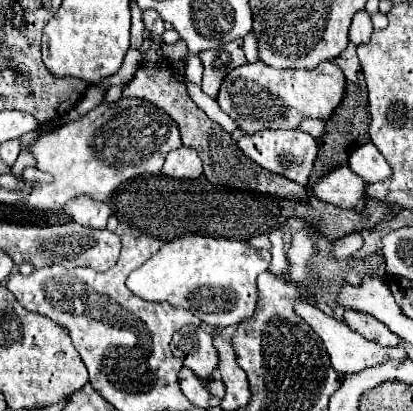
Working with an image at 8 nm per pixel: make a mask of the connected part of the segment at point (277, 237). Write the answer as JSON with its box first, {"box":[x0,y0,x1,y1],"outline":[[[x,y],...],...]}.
{"box":[268,230,288,278],"outline":[[[274,230],[270,234],[270,242],[272,242],[272,262],[268,266],[270,274],[276,274],[280,278],[288,276],[288,262],[284,256],[284,242],[282,242],[282,230]]]}

